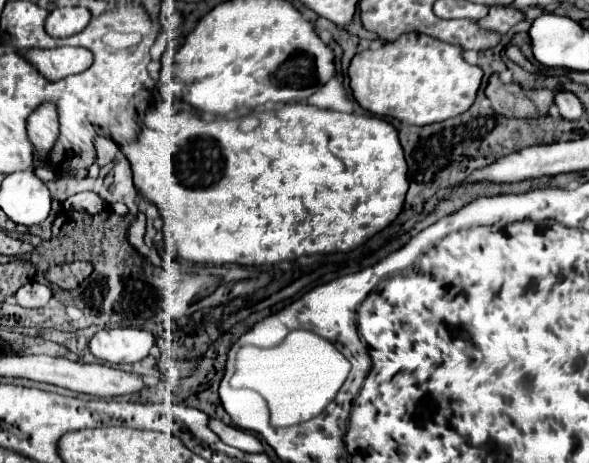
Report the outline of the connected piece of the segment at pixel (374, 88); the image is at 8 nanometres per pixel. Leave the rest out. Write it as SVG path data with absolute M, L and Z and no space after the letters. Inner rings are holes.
M406 33L376 51L354 55L348 67L350 87L356 101L370 113L394 117L410 125L430 125L464 113L476 97L482 69L468 65L457 45L442 43L430 35Z

